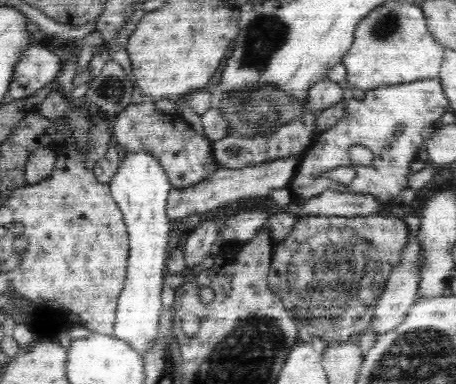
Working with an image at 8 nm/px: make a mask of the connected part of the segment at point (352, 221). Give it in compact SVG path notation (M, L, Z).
M387 209L369 216L300 217L293 230L273 246L268 285L285 300L285 308L295 316L299 328L322 338L327 344L348 342L350 336L369 330L375 305L383 294L391 270L399 264L401 250L409 237L406 221Z

